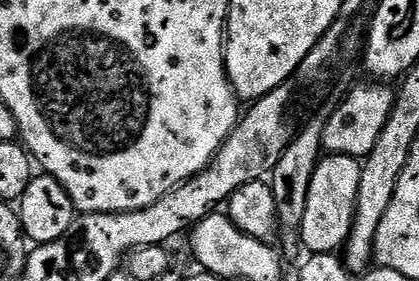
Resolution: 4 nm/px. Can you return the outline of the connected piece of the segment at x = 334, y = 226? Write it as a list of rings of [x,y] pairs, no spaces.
[[[325,155],[314,170],[310,194],[306,198],[306,214],[302,218],[299,239],[309,253],[339,253],[348,242],[348,235],[356,217],[356,199],[360,181],[361,161],[355,156]]]

